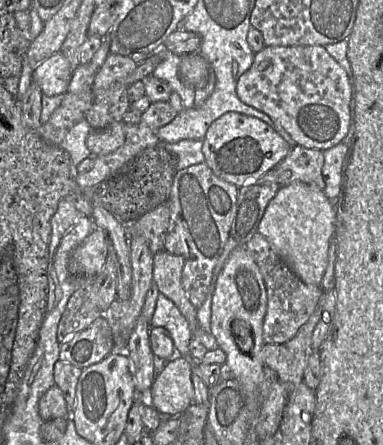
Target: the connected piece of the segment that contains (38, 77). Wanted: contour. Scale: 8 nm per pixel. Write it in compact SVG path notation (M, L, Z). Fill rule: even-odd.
M59 51L38 64L32 74L46 96L64 96L67 93L73 70L66 57Z

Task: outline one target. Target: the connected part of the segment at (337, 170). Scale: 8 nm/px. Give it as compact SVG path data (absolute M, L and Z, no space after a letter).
M341 142L324 152L323 178L325 195L331 199L340 199L344 183L344 167L350 151L349 144Z

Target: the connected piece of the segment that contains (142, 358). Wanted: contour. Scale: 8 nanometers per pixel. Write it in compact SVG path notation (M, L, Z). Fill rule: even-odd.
M142 314L128 338L125 354L128 369L138 395L147 396L158 373L159 363L154 357L149 340L151 326Z

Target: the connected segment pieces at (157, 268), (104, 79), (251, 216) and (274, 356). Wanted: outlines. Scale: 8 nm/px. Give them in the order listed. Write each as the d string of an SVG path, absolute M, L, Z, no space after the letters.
M161 251L153 255L153 283L159 293L171 300L187 319L192 337L199 340L208 351L217 349L218 343L212 333L200 328L197 308L189 301L182 285L184 259L181 256Z
M109 54L95 75L91 91L93 103L85 113L92 130L104 129L113 122L122 121L130 109L126 78L138 64L129 56Z
M276 168L266 172L257 181L238 187L237 212L230 230L230 237L238 247L246 247L258 232L265 210L280 187Z
M317 305L293 339L279 345L265 344L261 350L264 365L277 373L279 381L288 386L289 394L304 381L305 370L312 353L312 335L321 314L321 307Z

